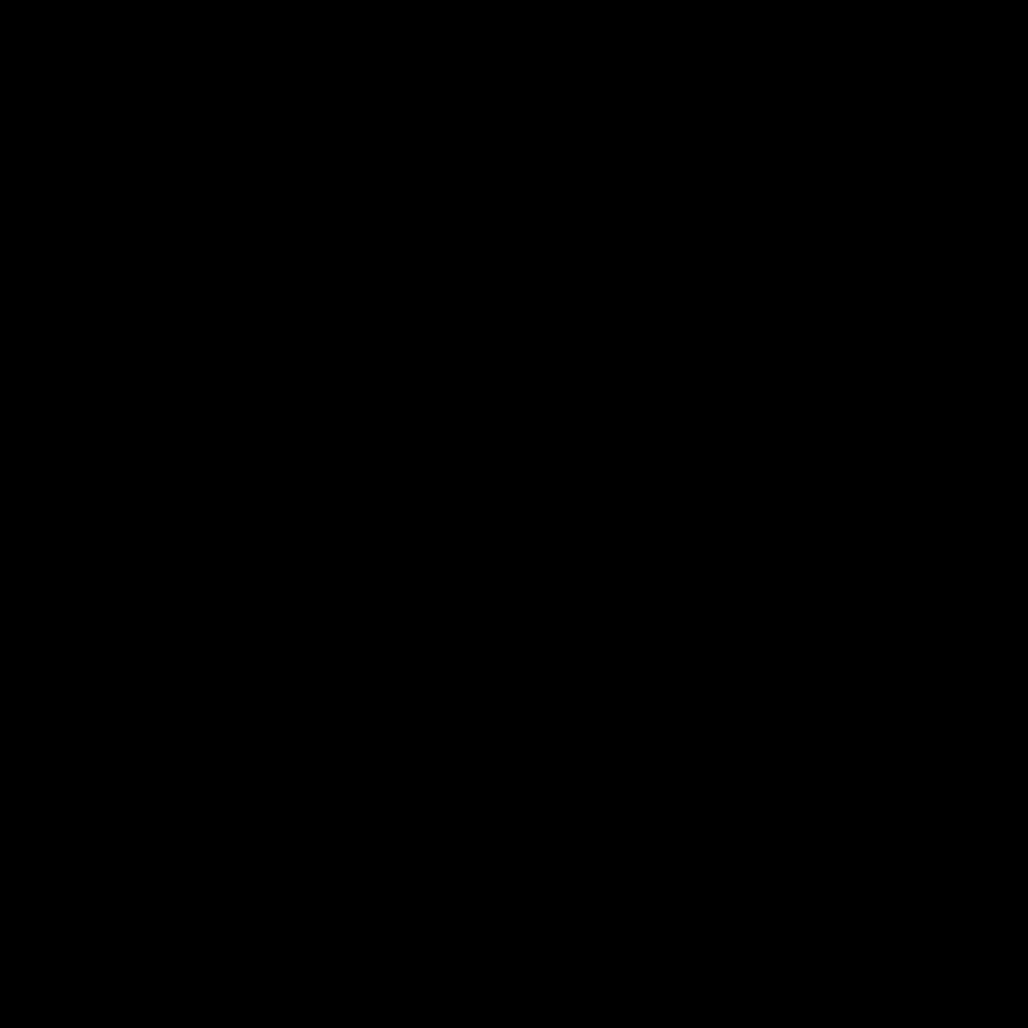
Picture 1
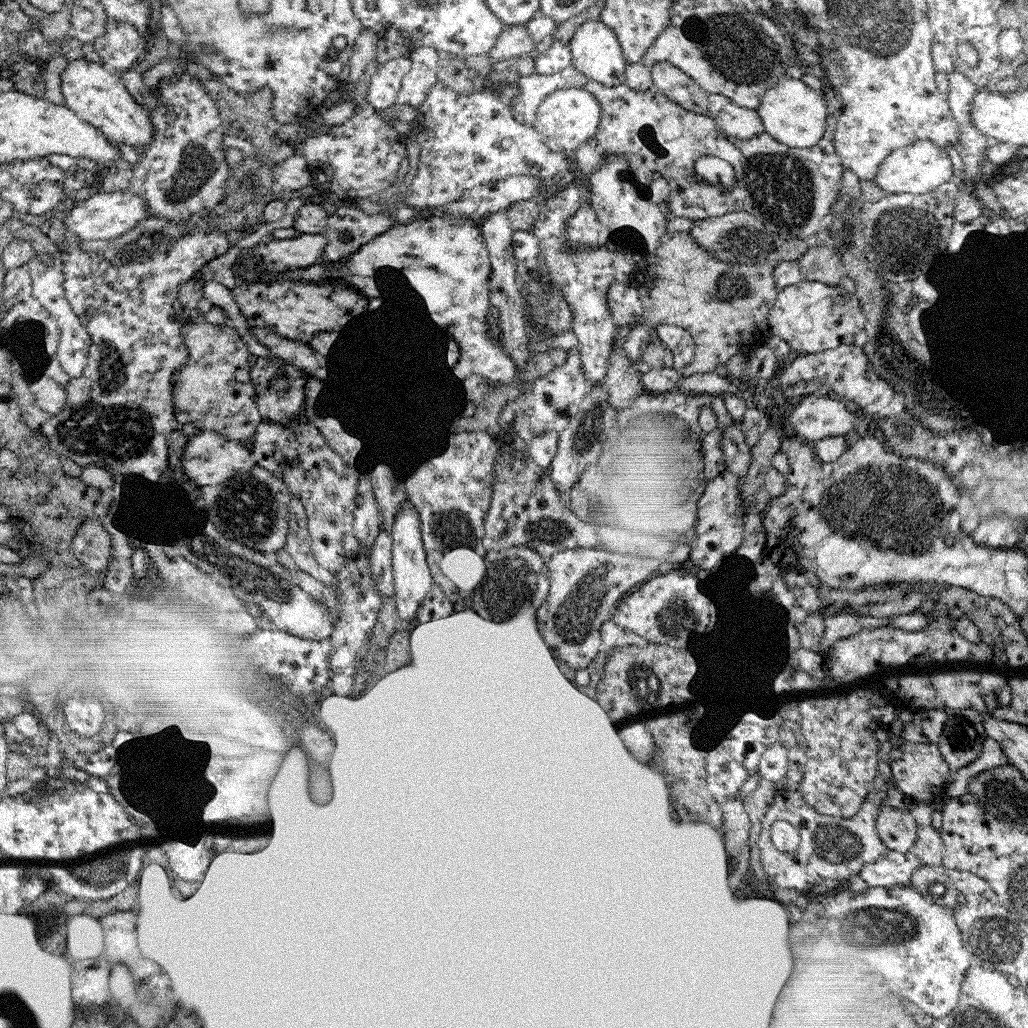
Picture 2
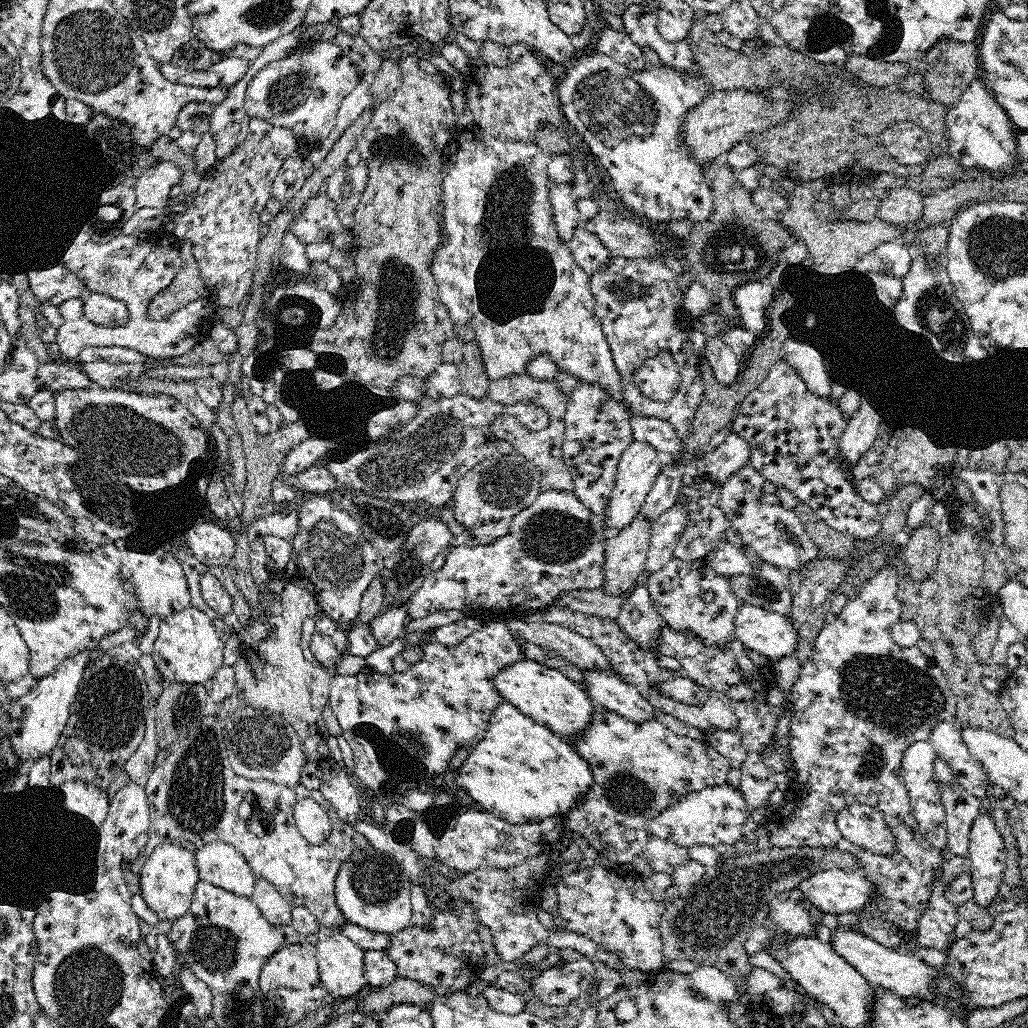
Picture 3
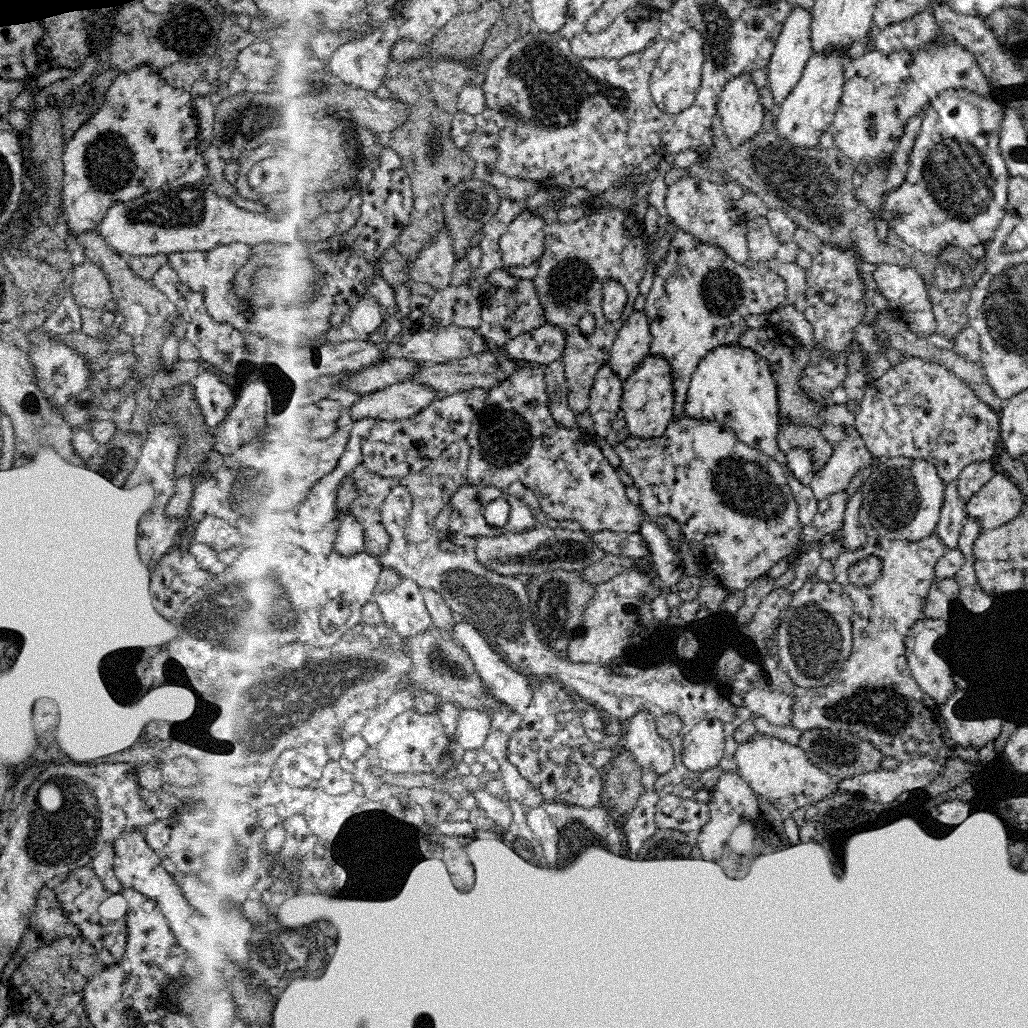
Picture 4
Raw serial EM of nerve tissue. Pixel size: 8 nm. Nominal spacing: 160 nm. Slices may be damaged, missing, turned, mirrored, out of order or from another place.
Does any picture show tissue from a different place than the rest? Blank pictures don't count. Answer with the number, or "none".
none

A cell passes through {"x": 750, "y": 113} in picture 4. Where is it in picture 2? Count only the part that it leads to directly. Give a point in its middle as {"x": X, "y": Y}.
{"x": 108, "y": 216}

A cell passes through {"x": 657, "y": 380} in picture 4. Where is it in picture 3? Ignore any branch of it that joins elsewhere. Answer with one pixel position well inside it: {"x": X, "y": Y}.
{"x": 538, "y": 691}

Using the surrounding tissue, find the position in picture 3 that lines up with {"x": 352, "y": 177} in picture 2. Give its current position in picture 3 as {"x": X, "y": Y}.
{"x": 612, "y": 896}

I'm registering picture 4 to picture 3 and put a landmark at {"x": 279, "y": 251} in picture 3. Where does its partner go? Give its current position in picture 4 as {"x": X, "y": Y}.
{"x": 361, "y": 805}

